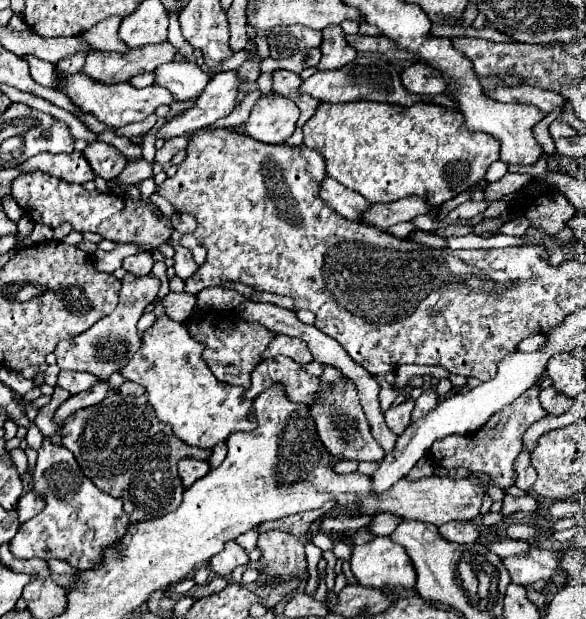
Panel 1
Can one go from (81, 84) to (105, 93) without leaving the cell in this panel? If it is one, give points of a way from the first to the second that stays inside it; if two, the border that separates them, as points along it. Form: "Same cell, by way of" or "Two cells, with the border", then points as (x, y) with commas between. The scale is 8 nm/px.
Same cell, by way of (93, 91)

